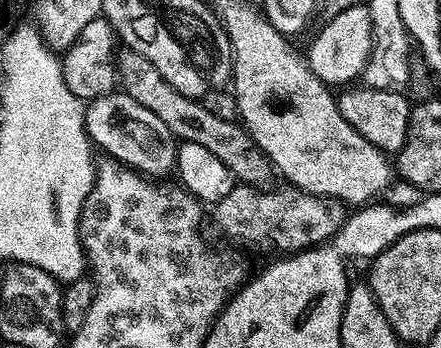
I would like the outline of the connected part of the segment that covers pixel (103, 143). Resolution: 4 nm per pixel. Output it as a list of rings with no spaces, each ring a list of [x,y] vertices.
[[[123,92],[104,94],[101,98],[93,98],[87,103],[84,112],[84,126],[88,130],[93,147],[100,146],[109,158],[139,170],[145,176],[164,176],[176,165],[177,139],[173,138],[170,128],[150,112],[150,108],[142,108],[138,100],[134,100]]]

